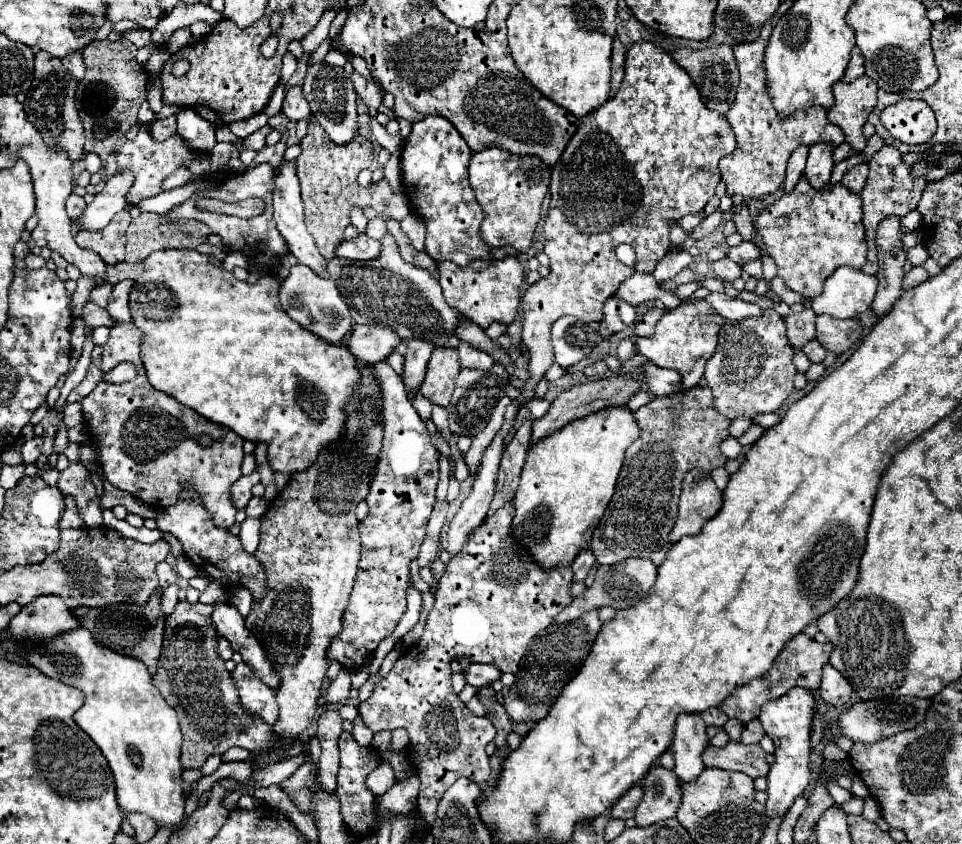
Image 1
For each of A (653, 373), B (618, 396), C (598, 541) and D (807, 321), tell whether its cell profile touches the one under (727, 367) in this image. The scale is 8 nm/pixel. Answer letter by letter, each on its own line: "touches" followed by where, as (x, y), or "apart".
A: apart
B: apart
C: touches (714, 405)
D: touches (787, 336)

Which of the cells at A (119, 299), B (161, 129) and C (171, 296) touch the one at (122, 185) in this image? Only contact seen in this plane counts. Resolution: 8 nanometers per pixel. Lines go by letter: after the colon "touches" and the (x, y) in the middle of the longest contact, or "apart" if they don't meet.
A: apart
B: apart
C: apart

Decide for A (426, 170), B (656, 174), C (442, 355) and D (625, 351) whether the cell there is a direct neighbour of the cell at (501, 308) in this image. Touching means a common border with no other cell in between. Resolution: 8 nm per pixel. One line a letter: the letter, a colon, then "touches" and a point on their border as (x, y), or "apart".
A: touches (465, 264)
B: touches (520, 297)
C: apart
D: apart

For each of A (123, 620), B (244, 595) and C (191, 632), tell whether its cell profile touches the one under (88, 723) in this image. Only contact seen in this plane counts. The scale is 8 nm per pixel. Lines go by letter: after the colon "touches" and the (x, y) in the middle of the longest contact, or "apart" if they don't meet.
A: touches (116, 651)
B: apart
C: touches (177, 718)

